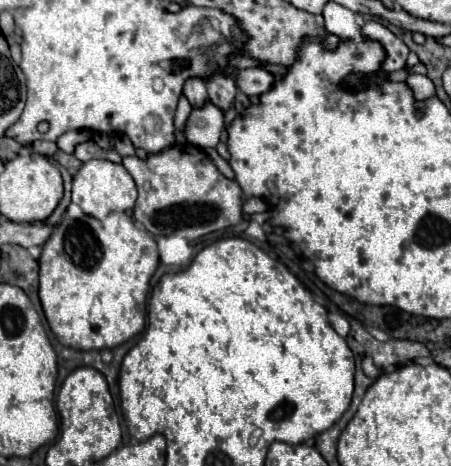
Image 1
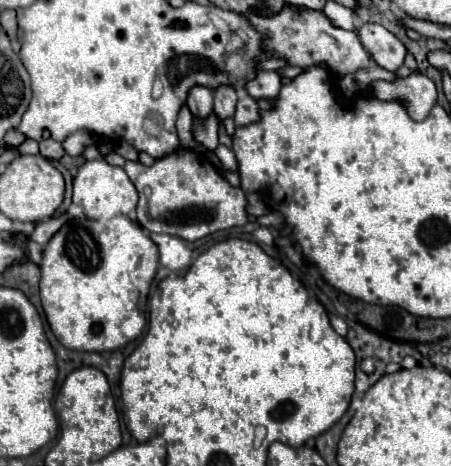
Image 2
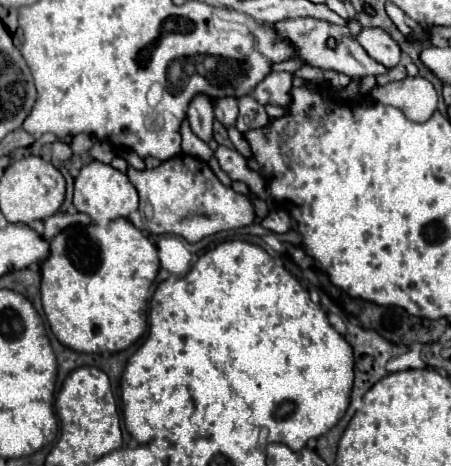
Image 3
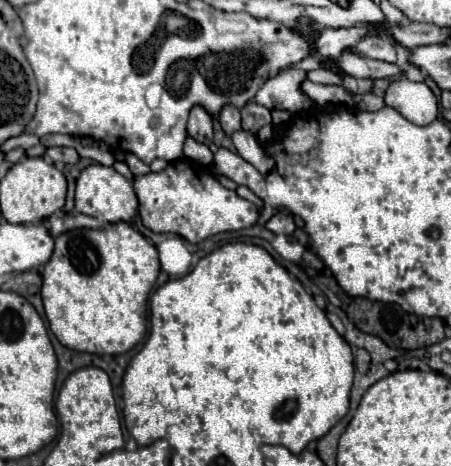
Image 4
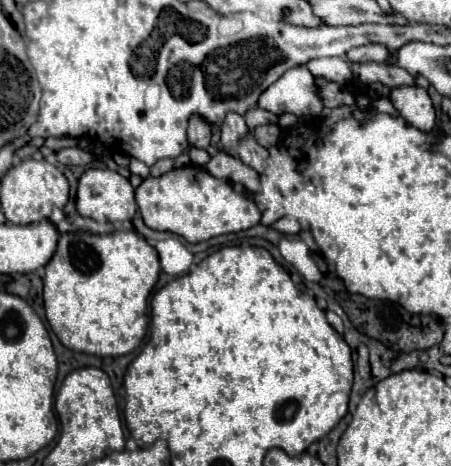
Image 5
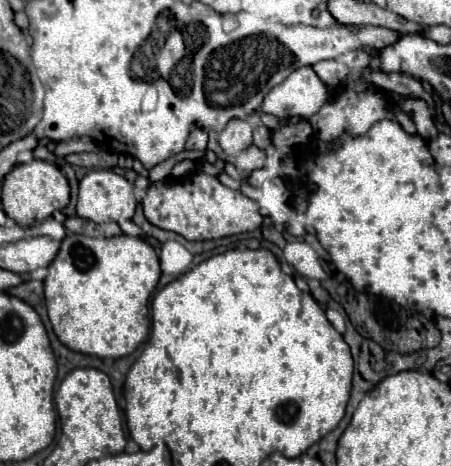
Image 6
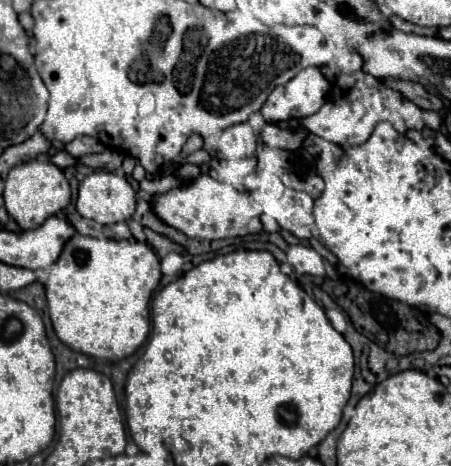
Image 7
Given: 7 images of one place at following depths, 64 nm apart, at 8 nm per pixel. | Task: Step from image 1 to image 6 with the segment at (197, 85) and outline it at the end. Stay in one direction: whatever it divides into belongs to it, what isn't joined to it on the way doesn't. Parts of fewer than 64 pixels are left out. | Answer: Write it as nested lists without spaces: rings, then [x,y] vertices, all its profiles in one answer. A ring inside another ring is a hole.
[[[192,126],[186,150],[206,150],[206,144],[208,144],[208,134],[200,126]]]

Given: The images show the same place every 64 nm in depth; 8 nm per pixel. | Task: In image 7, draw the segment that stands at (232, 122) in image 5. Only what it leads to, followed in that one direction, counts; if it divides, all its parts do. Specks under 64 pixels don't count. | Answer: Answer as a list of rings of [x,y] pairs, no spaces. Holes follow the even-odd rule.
[[[248,122],[232,124],[218,138],[218,148],[224,158],[246,158],[256,154],[256,134]]]

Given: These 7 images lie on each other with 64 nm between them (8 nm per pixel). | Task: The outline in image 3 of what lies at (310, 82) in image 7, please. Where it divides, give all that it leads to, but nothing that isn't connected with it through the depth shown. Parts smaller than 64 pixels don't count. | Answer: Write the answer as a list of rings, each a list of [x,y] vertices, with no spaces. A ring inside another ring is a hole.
[[[270,72],[254,90],[252,90],[252,96],[260,102],[260,104],[276,104],[276,106],[288,106],[288,102],[290,102],[290,96],[288,96],[288,92],[290,92],[290,88],[292,88],[292,74],[290,72]]]

